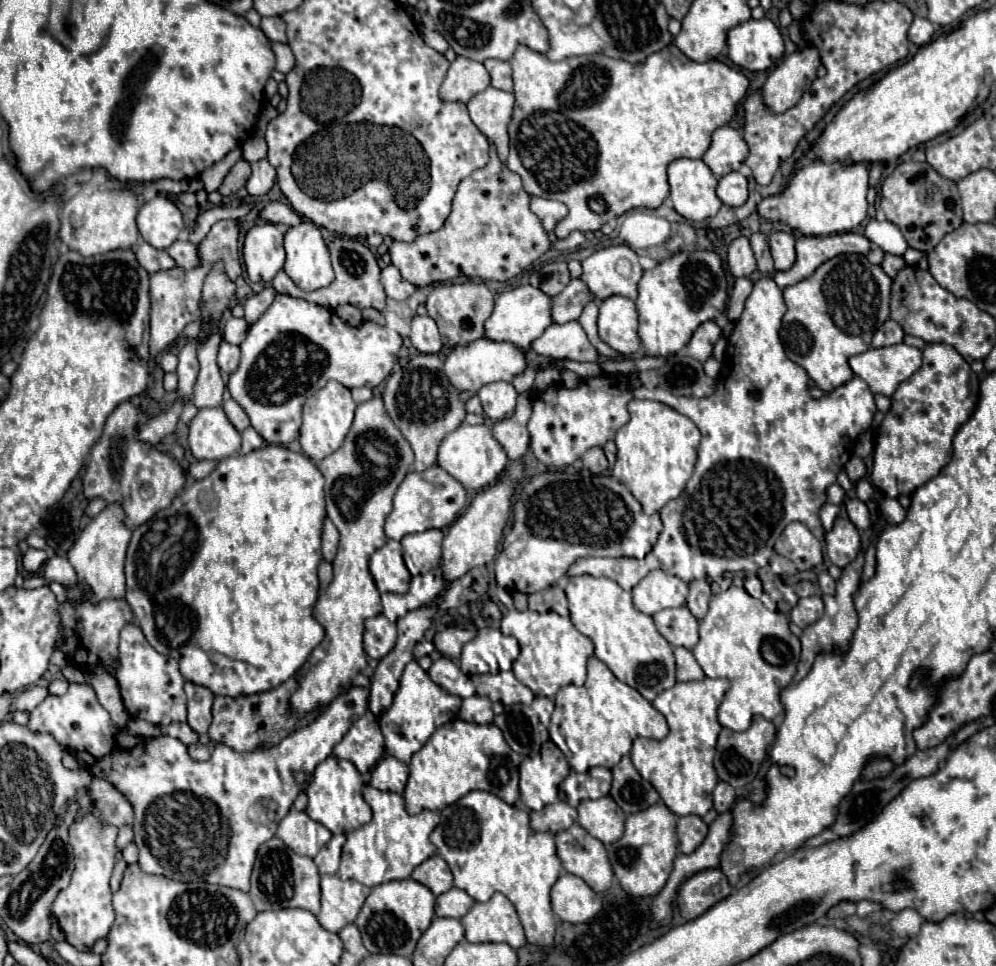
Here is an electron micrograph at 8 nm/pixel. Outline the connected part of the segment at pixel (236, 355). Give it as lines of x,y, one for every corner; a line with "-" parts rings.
222,342
220,344
220,352
218,352
218,366
222,372
236,372
240,364
240,348
238,346
232,346
228,342

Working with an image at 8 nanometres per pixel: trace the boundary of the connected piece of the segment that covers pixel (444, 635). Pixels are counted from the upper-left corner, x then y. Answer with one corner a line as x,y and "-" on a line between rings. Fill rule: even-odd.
448,626
434,636
434,646
442,656
446,656
450,660
458,660
462,646
466,642
470,642
472,638
474,638
472,630
462,628
462,626

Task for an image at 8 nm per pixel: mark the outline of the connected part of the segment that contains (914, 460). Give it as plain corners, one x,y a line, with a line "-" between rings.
926,346
922,352
922,368
898,386
892,396
892,408
878,428
872,484
886,496
898,498
911,495
932,480
950,462
952,438
972,414
978,388
978,376
952,346

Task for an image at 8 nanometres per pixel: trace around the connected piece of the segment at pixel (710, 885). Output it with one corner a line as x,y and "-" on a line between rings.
710,868
688,878
678,890
678,908
686,920
694,920
724,900
732,886
720,868

